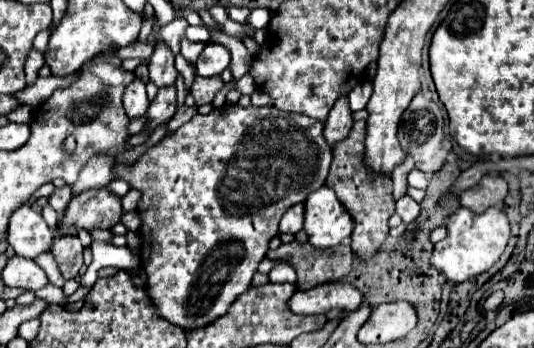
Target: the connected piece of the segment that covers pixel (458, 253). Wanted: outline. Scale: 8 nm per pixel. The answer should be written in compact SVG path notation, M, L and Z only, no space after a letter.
M490 207L484 213L476 215L470 209L458 209L446 219L448 235L434 245L432 265L438 267L452 283L462 283L474 275L488 271L504 253L504 247L510 237L508 217L500 207Z

